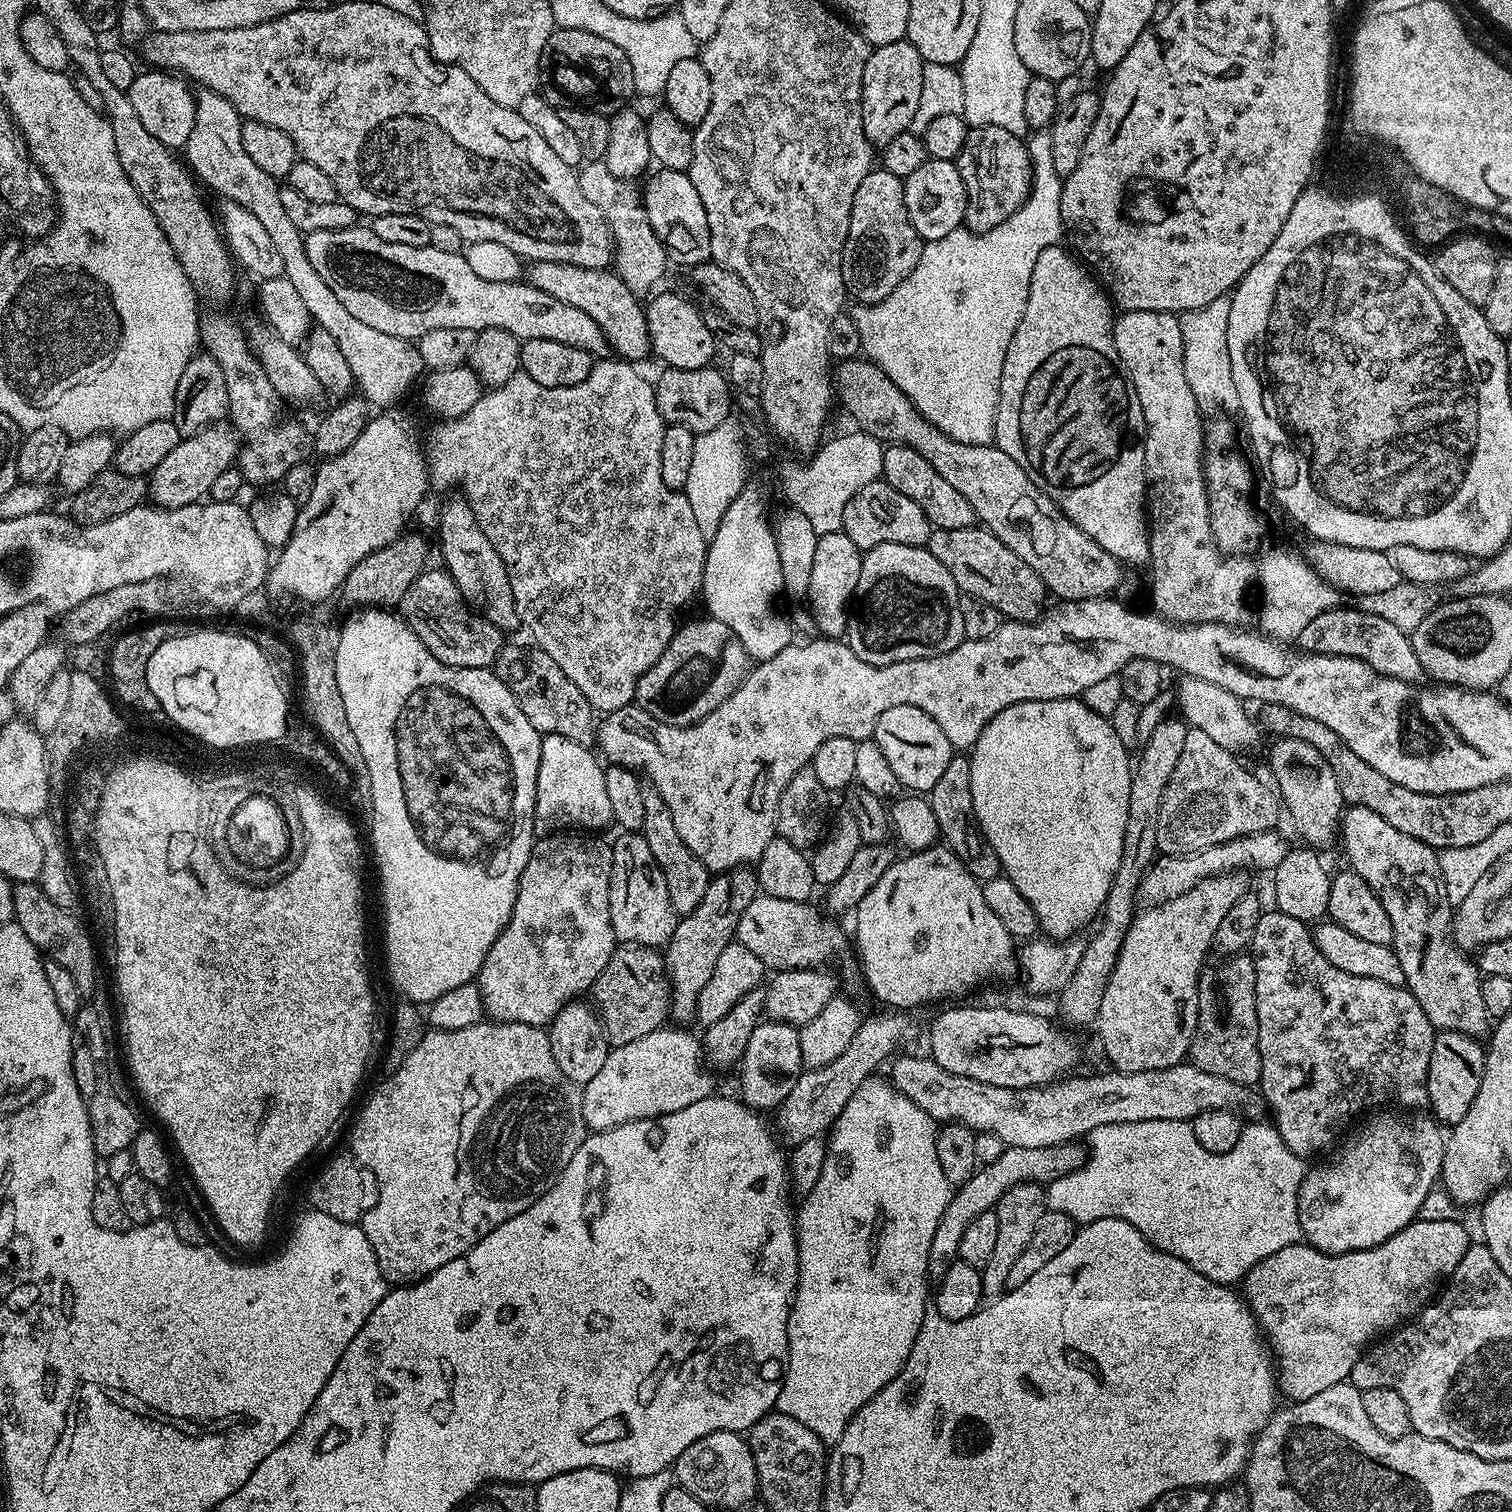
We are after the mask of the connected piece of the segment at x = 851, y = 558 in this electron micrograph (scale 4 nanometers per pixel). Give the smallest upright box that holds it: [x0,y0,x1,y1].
[806,531,862,638]

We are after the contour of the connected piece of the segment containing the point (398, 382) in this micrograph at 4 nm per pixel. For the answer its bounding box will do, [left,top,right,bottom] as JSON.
[182,90,426,410]

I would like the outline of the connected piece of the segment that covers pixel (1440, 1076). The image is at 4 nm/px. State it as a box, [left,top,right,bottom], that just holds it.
[1427,1032,1485,1126]

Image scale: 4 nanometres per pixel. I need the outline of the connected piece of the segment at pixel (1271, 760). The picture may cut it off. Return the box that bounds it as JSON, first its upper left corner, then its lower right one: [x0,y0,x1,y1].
[1268,736,1346,850]

